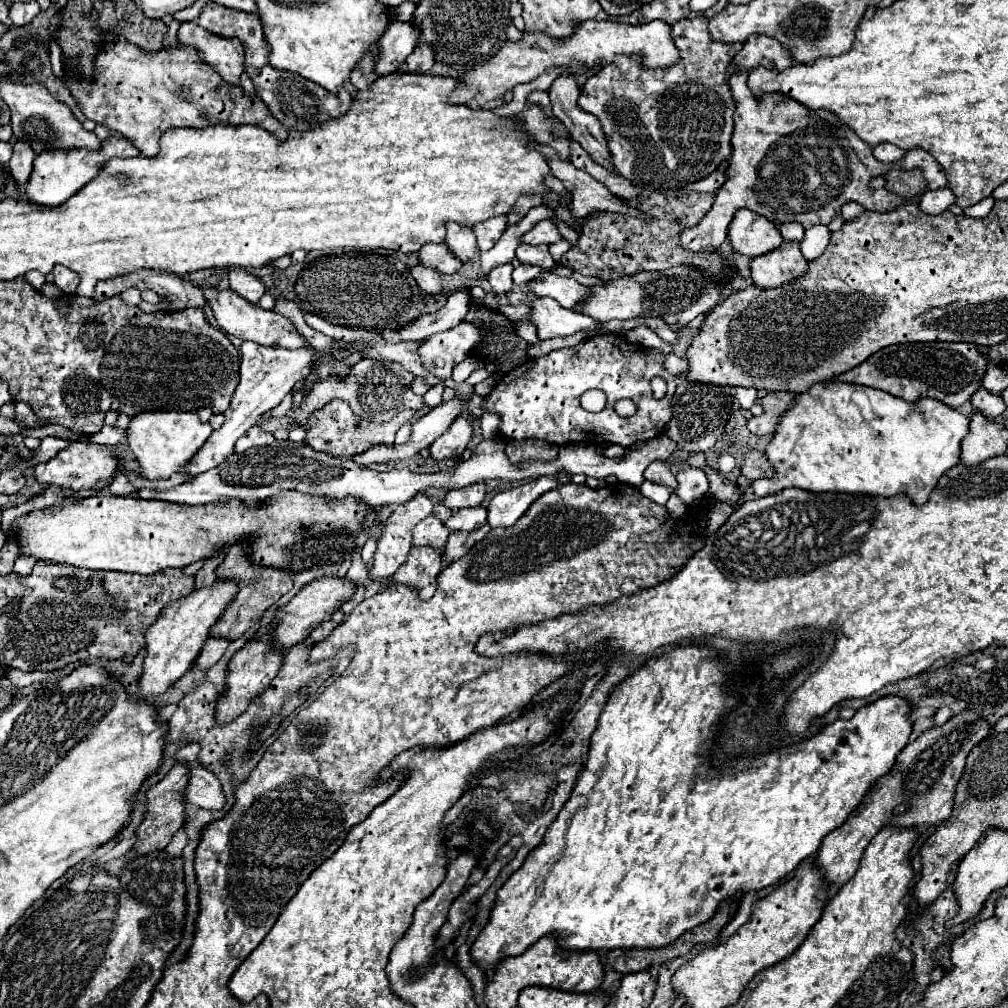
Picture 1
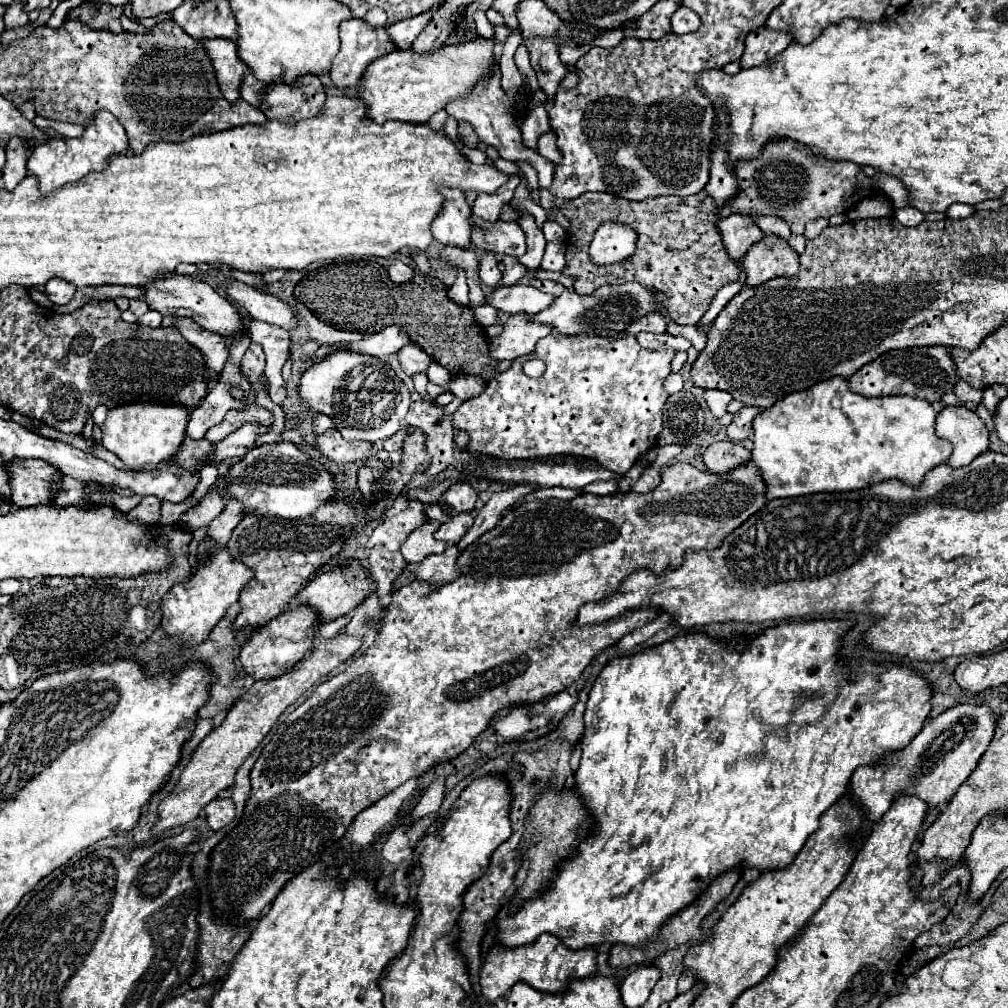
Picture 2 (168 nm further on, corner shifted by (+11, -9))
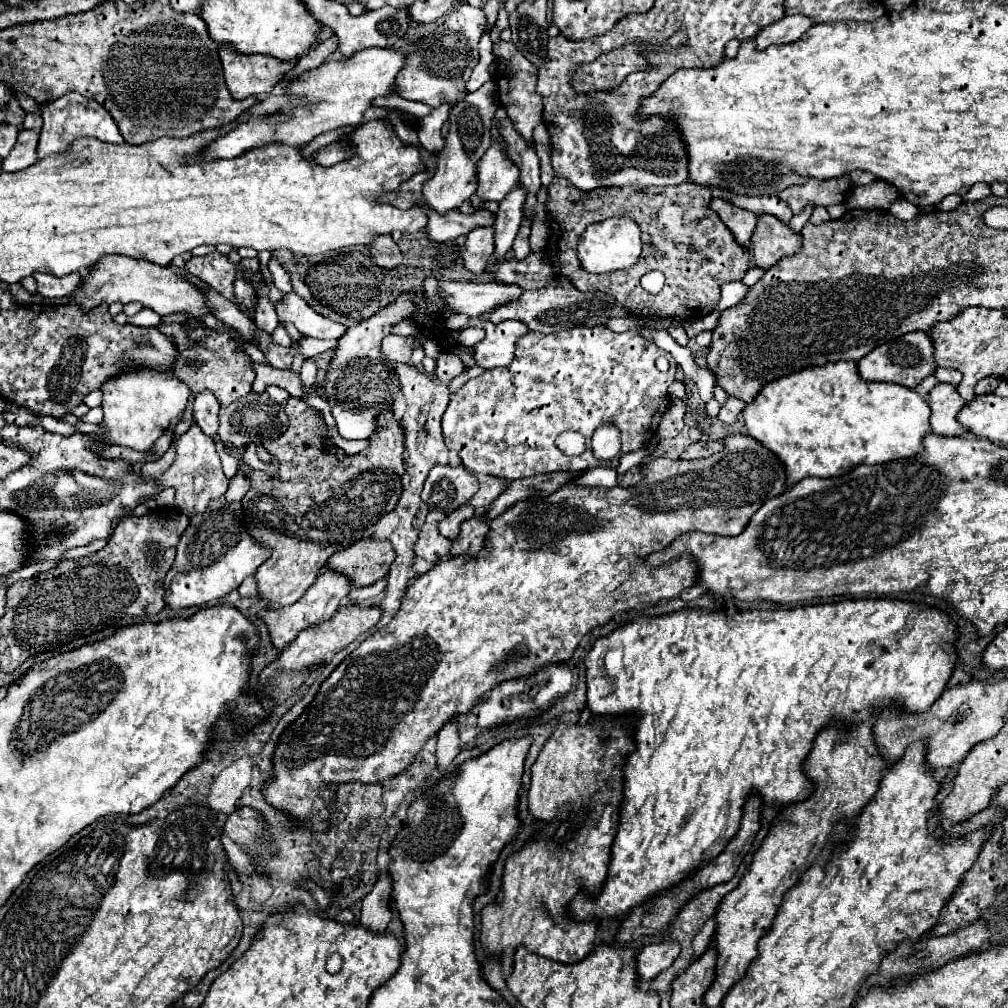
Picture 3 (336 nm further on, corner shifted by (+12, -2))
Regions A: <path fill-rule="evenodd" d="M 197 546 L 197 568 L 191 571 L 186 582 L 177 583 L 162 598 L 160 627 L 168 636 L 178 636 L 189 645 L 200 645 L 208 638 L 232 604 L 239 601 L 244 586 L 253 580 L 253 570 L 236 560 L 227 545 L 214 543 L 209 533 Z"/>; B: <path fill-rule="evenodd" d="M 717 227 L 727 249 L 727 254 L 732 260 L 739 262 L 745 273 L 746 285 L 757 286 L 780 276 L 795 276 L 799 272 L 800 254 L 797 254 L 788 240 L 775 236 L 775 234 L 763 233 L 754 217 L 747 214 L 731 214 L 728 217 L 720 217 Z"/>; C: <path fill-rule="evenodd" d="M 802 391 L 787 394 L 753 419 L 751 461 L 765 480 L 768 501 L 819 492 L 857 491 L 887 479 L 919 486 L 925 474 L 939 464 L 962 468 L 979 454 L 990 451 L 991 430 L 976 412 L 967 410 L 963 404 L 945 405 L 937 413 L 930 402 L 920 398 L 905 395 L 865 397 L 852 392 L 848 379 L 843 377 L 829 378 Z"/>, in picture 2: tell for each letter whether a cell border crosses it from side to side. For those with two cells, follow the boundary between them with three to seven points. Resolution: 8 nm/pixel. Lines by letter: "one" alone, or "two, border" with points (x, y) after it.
A: one
B: two, border (764, 233), (744, 254), (740, 263)
C: two, border (937, 413), (934, 433), (944, 439), (951, 448), (947, 462)

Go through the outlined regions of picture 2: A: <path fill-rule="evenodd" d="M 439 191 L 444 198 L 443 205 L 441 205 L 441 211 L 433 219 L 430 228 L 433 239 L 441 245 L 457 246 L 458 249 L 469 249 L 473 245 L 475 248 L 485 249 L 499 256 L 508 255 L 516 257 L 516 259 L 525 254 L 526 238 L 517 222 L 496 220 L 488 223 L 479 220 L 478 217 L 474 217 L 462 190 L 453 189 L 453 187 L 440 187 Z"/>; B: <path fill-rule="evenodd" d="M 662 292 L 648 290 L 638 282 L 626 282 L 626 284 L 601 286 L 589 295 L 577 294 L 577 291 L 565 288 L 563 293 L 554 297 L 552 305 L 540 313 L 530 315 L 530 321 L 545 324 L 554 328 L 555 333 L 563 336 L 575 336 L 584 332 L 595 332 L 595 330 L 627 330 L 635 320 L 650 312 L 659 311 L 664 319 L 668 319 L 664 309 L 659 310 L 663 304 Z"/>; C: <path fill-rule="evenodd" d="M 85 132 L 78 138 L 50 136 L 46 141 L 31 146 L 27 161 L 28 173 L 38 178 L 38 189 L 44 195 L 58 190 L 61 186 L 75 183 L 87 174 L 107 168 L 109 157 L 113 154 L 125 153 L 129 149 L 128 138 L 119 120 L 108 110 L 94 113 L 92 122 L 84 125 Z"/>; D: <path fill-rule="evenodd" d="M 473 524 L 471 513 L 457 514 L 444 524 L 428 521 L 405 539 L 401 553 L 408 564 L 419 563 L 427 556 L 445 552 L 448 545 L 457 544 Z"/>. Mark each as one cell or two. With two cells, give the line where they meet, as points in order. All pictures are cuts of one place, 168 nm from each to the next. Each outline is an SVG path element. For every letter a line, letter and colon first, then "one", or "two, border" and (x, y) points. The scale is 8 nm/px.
A: two, border (471, 212), (467, 218), (470, 228), (469, 242), (471, 244)
B: one
C: one
D: two, border (439, 524), (433, 535), (448, 544)

